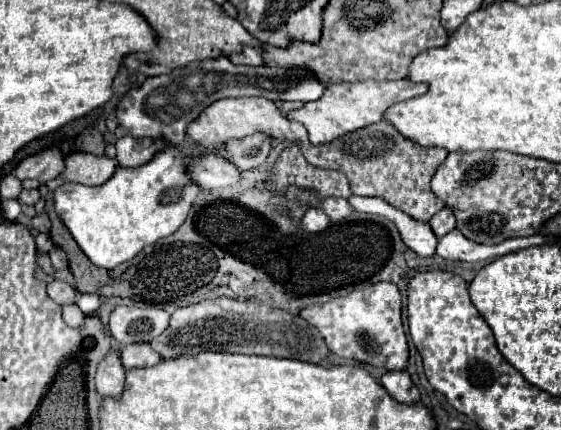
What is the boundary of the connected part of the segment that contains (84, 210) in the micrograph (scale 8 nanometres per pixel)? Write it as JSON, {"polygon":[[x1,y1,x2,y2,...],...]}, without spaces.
{"polygon":[[197,144,185,148,165,148,149,164,139,168,119,168,101,186,83,186,65,182,53,190,55,212,67,226,85,256,101,268,113,270,117,264,131,260,147,244,173,234,185,220,199,186,185,174,185,158,201,152]]}

